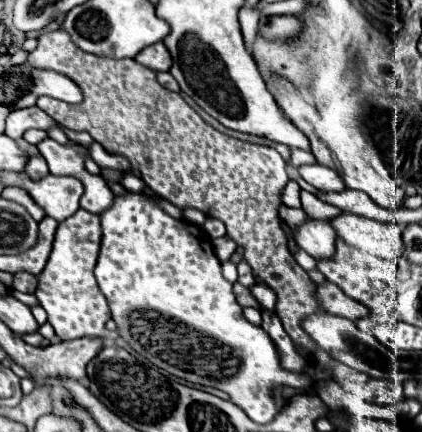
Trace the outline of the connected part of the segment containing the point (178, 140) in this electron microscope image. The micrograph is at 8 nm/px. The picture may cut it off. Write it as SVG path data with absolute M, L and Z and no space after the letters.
M65 30L41 34L39 46L29 54L27 62L37 68L51 68L71 76L85 94L79 106L41 96L37 106L43 112L69 130L89 132L107 152L127 158L131 170L137 170L155 194L171 200L177 208L199 208L205 216L219 218L227 226L227 234L245 248L243 256L253 268L253 274L277 292L275 314L295 346L307 352L307 360L327 368L331 380L345 390L353 390L361 384L365 400L371 404L395 406L405 400L403 386L391 386L387 380L371 380L339 360L333 360L303 330L301 322L307 316L323 314L325 310L315 298L317 286L295 262L281 228L281 192L289 178L285 172L285 160L273 146L243 142L215 130L183 100L179 92L161 86L155 72L141 66L135 58L115 60L89 54L71 44Z

